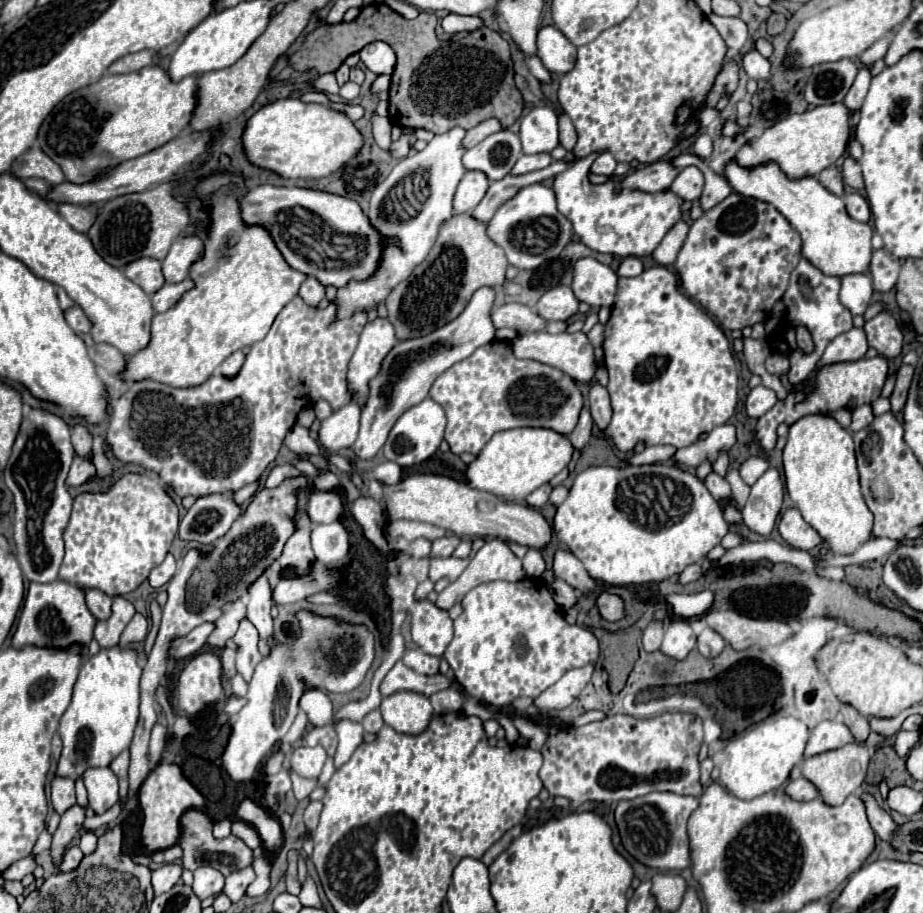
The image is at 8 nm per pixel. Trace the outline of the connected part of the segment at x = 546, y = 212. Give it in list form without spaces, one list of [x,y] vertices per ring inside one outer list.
[[[542,183],[522,187],[512,199],[502,203],[488,221],[488,237],[506,251],[508,263],[516,269],[536,269],[544,261],[560,255],[572,237],[570,221],[558,211],[554,191]]]

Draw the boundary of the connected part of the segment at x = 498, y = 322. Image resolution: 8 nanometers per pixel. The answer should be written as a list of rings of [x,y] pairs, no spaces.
[[[508,303],[496,307],[492,311],[492,323],[494,327],[512,327],[518,333],[532,333],[546,329],[546,319],[522,303]]]

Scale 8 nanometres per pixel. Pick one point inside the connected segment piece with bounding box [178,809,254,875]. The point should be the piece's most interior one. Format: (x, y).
(227, 855)

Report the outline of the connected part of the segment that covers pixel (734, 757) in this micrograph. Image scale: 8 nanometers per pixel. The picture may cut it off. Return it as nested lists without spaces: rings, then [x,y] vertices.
[[[774,713],[760,723],[750,725],[746,731],[730,739],[724,749],[724,763],[720,765],[720,783],[736,797],[750,799],[766,791],[778,789],[788,781],[790,769],[804,759],[804,747],[810,729],[796,717]]]

